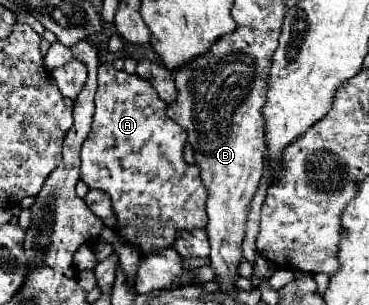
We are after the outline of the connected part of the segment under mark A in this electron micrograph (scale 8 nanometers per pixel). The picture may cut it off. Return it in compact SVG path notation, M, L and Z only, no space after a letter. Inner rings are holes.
M111 63L102 64L98 68L98 91L94 105L92 131L80 153L80 179L90 189L100 189L110 195L114 213L118 217L118 225L114 227L116 235L120 235L128 245L138 247L142 253L148 253L150 249L172 247L180 231L204 229L208 219L204 209L206 189L202 185L200 169L198 165L184 163L182 147L186 143L186 133L180 125L166 117L166 103L156 97L152 85L136 75L118 71Z

